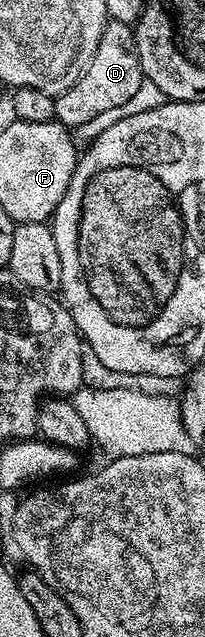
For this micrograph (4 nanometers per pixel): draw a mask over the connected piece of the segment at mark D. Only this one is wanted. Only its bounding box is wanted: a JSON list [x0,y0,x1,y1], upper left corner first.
[55,20,143,131]

